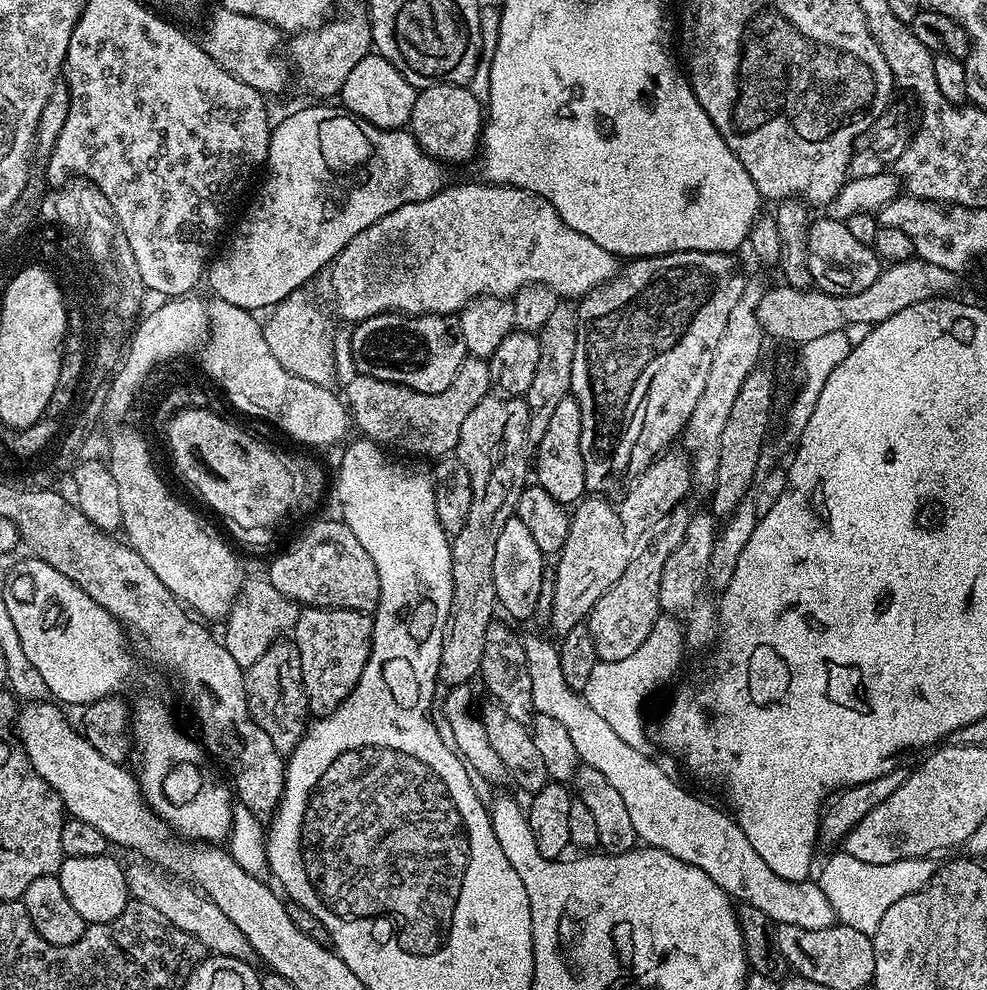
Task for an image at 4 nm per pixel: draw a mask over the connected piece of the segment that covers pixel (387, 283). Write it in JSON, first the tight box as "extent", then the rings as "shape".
{"extent":[330,183,618,322],"shape":[[[479,183],[456,184],[453,188],[441,187],[440,191],[430,198],[426,198],[422,202],[398,206],[398,210],[386,214],[386,218],[378,218],[378,222],[374,222],[374,226],[366,226],[366,230],[362,230],[362,234],[354,234],[354,238],[350,238],[350,242],[339,252],[330,265],[332,300],[336,303],[337,314],[344,320],[352,320],[351,322],[374,318],[383,312],[401,312],[405,316],[451,317],[453,314],[463,312],[473,300],[486,296],[512,298],[529,286],[543,286],[548,289],[549,293],[560,298],[572,298],[568,296],[583,298],[589,292],[593,292],[594,289],[605,284],[607,280],[613,280],[616,277],[618,274],[617,257],[613,256],[611,252],[602,250],[602,246],[598,246],[598,242],[590,242],[590,238],[586,238],[586,234],[578,234],[578,230],[566,226],[566,222],[562,222],[558,210],[554,210],[554,206],[550,202],[546,202],[546,198],[525,188],[511,188],[508,184]]]}

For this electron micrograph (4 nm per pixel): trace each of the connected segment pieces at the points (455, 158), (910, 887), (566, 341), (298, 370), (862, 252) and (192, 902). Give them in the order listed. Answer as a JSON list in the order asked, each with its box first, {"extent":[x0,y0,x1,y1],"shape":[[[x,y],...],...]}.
[{"extent":[410,84,485,165],"shape":[[[431,84],[429,88],[417,91],[410,121],[410,131],[420,144],[420,149],[441,165],[464,164],[472,155],[475,157],[481,147],[485,119],[485,109],[478,98],[474,98],[474,94],[467,86],[462,84]]]},{"extent":[818,850,934,937],"shape":[[[843,850],[833,851],[829,856],[832,857],[818,868],[818,883],[823,894],[830,900],[839,923],[871,937],[894,902],[902,902],[902,898],[925,888],[934,875],[933,861],[928,858],[905,858],[898,862],[875,864],[861,862]]]},{"extent":[526,303,578,442],"shape":[[[557,303],[555,310],[546,318],[546,326],[541,328],[540,357],[538,358],[538,370],[534,370],[534,382],[530,382],[530,390],[526,393],[526,401],[529,408],[528,439],[539,442],[558,402],[566,398],[572,390],[572,371],[574,370],[574,350],[578,342],[578,322],[576,321],[576,308],[571,303]]]},{"extent":[262,291,336,386],"shape":[[[303,291],[293,292],[281,304],[271,309],[272,317],[268,321],[265,319],[262,324],[266,346],[270,346],[270,354],[274,354],[274,358],[278,358],[278,362],[282,362],[282,366],[286,366],[286,370],[290,370],[298,378],[306,378],[306,382],[328,386],[333,383],[331,380],[336,376],[336,356],[332,353],[332,332],[328,329],[327,318],[304,295]]]},{"extent":[808,219,882,296],"shape":[[[813,219],[808,226],[808,265],[812,283],[819,291],[832,296],[858,294],[878,278],[882,271],[882,261],[869,245],[858,242],[850,234],[847,223],[839,220]]]},{"extent":[124,863,253,961],"shape":[[[129,863],[124,869],[124,876],[128,880],[128,895],[132,900],[141,900],[146,902],[146,906],[154,906],[162,918],[166,918],[178,930],[193,936],[209,953],[246,961],[253,959],[252,947],[250,942],[246,942],[242,930],[238,930],[238,926],[234,926],[234,922],[230,922],[230,918],[226,918],[226,914],[222,914],[222,910],[218,910],[218,906],[214,906],[214,902],[203,892],[147,863],[136,863],[140,864]]]}]

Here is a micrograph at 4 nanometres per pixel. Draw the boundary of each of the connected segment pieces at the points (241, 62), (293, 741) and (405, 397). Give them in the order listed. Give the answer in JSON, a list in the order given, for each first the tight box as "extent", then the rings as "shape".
[{"extent":[204,7,290,94],"shape":[[[217,7],[215,11],[204,28],[204,52],[210,54],[210,58],[222,66],[222,70],[261,94],[282,91],[288,84],[290,68],[283,59],[280,61],[275,56],[276,47],[282,39],[281,33],[270,22],[262,22],[262,18],[238,14],[222,7]]]},{"extent":[244,638,310,758],"shape":[[[281,638],[258,658],[244,673],[246,702],[254,722],[266,730],[274,750],[287,758],[303,738],[310,720],[308,695],[302,682],[302,658],[291,639]]]},{"extent":[346,358,493,458],"shape":[[[484,358],[465,359],[454,382],[438,394],[422,394],[413,388],[369,376],[356,374],[353,377],[348,384],[346,407],[355,427],[357,424],[367,439],[381,446],[393,444],[404,452],[431,458],[443,458],[455,449],[462,422],[493,387],[488,360]]]}]

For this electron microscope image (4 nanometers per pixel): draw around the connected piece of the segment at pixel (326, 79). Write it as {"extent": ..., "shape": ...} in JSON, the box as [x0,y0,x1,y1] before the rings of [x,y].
{"extent":[287,3,373,98],"shape":[[[363,3],[346,5],[340,20],[336,19],[329,19],[322,27],[315,29],[310,38],[307,33],[298,32],[289,39],[292,41],[288,44],[287,59],[295,71],[296,68],[300,71],[305,86],[316,98],[335,97],[344,84],[346,74],[350,74],[350,70],[373,51],[372,24],[368,20],[368,9]]]}

